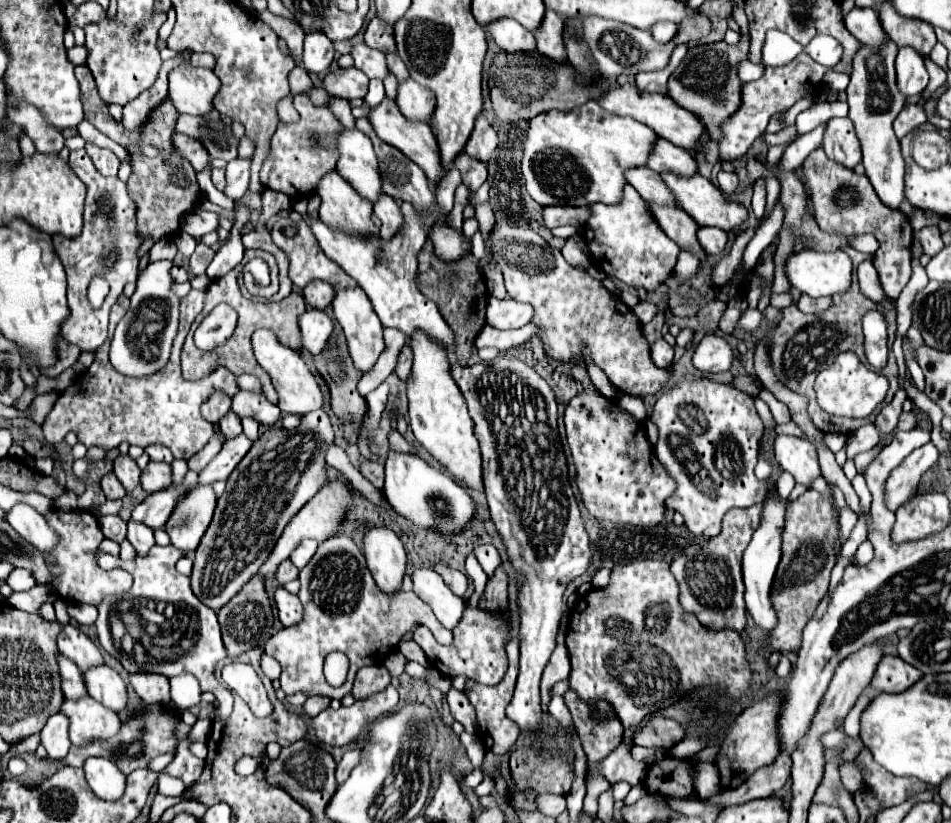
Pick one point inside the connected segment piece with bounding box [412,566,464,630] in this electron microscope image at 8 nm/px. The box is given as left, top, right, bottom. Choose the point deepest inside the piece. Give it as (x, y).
(429, 586)

